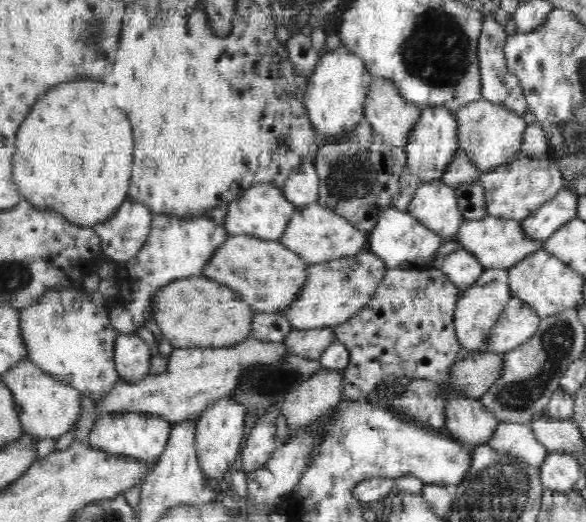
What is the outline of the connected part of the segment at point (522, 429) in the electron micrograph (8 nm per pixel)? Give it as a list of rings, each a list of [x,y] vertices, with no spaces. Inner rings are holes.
[[[500,422],[497,429],[487,443],[489,449],[529,467],[543,465],[549,452],[533,434],[531,423]]]

